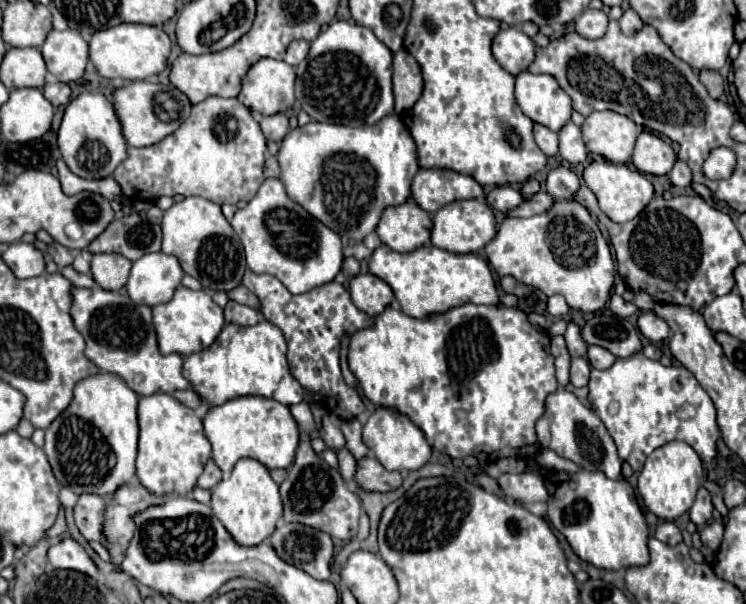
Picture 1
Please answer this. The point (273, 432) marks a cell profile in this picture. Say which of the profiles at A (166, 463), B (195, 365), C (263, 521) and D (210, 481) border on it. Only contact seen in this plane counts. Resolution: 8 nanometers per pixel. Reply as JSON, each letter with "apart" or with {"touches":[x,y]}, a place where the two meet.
{"A":{"touches":[206,436]},"B":{"touches":[250,395]},"C":{"touches":[250,458]},"D":{"touches":[218,466]}}

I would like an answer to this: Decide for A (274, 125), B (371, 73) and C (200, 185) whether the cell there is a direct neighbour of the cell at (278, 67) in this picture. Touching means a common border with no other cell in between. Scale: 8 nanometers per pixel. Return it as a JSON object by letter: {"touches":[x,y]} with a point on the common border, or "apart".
{"A":{"touches":[272,114]},"B":{"touches":[294,87]},"C":{"touches":[246,106]}}

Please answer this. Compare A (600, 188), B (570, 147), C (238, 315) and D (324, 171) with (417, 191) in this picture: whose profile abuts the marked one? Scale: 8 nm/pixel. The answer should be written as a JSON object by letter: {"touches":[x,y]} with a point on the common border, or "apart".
{"A":"apart","B":"apart","C":"apart","D":{"touches":[411,182]}}

